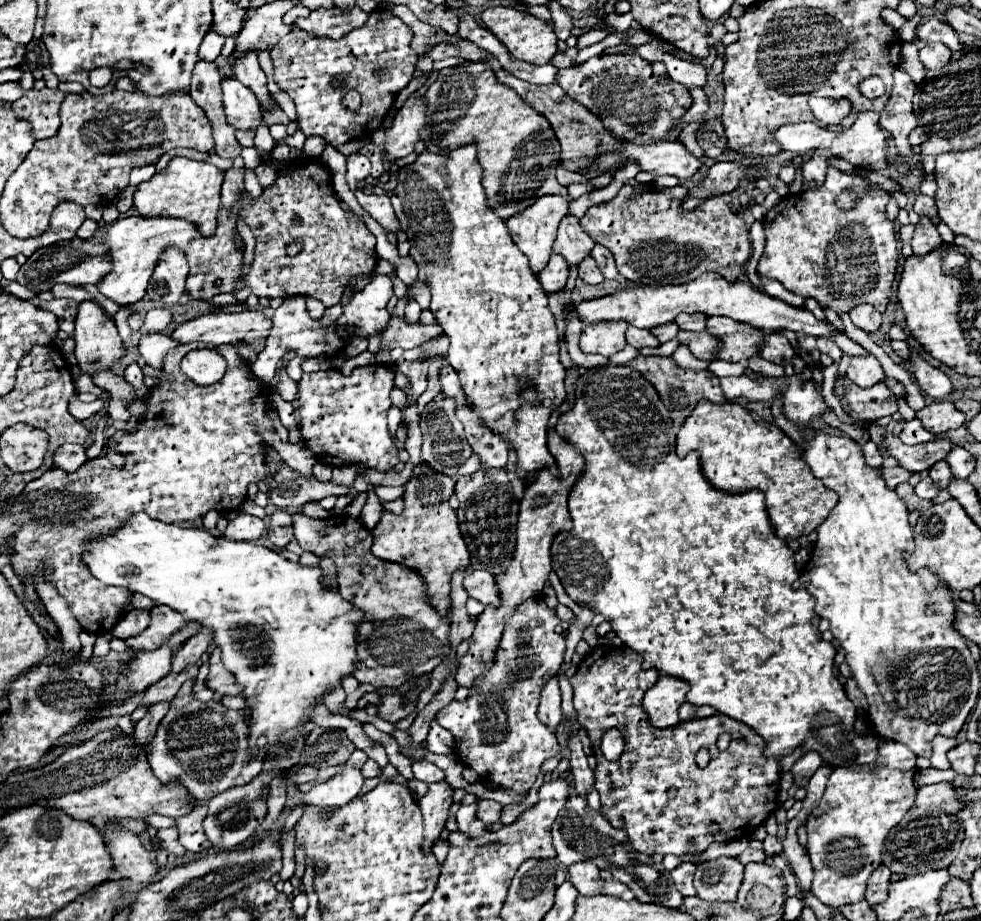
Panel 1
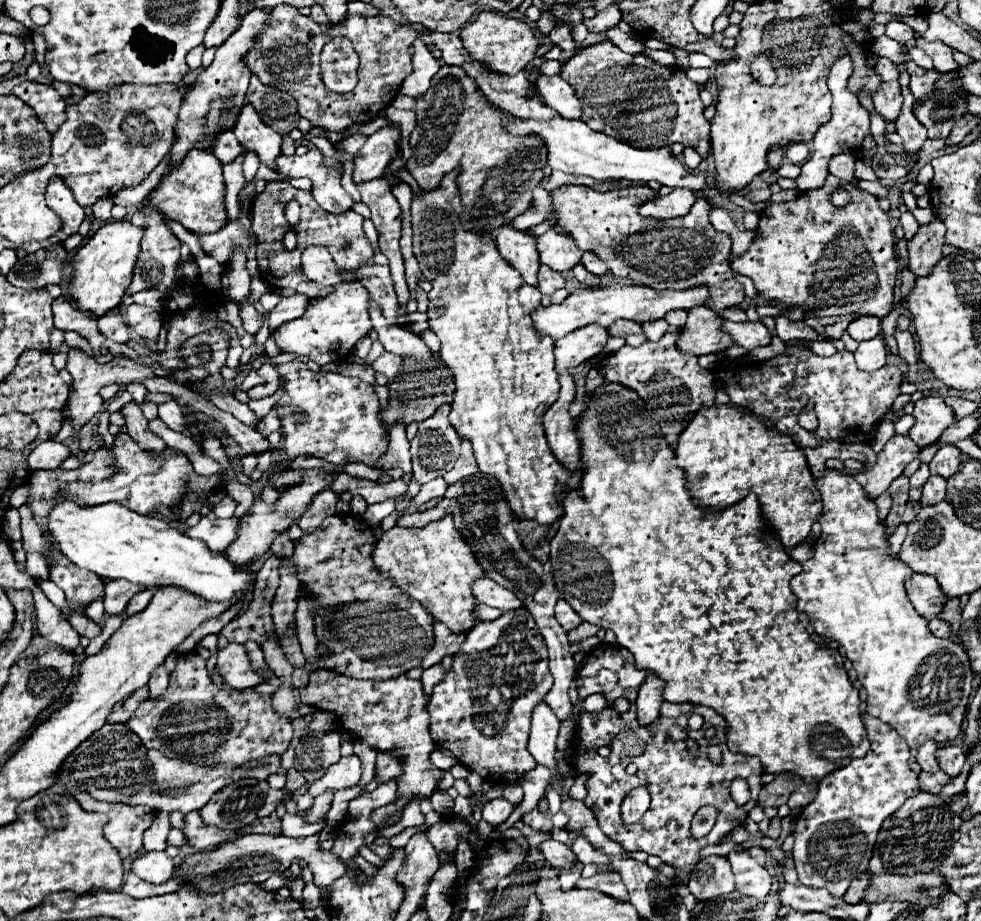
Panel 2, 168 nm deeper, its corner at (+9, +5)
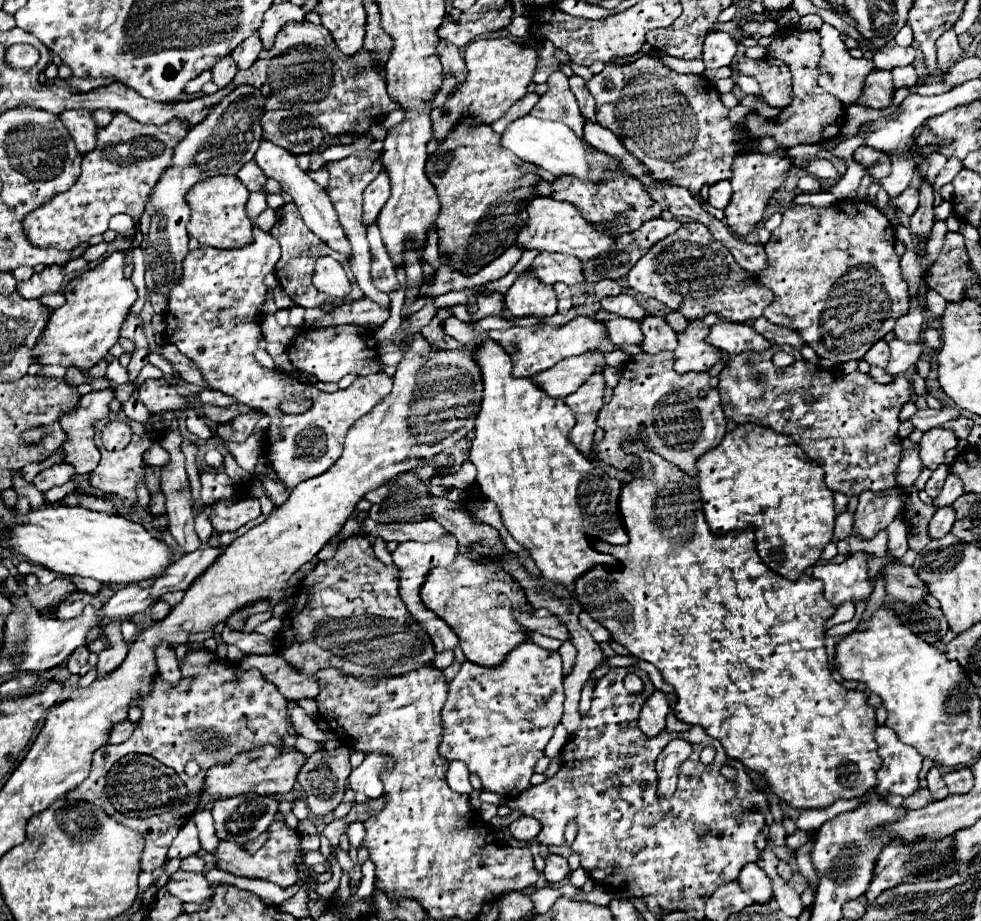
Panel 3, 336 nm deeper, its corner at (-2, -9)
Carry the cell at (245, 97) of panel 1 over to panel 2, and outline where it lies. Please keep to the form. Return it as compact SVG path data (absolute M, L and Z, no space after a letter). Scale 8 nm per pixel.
M245 103L241 107L233 133L247 151L255 151L261 163L273 169L273 161L281 153L281 135L261 121L253 105Z

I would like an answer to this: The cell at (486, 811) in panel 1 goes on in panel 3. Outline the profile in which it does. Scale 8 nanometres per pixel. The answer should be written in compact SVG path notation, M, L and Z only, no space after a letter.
M522 817L514 823L510 823L510 833L520 839L520 841L532 841L540 831L542 831L542 825L540 821L536 821L534 817Z

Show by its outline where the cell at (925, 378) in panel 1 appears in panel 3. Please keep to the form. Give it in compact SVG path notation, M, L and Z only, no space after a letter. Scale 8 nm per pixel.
M920 295L910 297L910 311L896 321L894 335L900 341L916 341L922 337L924 325L924 301Z

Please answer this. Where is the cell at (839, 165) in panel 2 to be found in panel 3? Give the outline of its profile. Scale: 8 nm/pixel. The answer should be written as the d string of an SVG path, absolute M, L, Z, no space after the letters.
M642 55L638 61L630 65L606 65L606 69L598 75L594 75L586 87L596 99L596 121L614 131L614 135L624 143L632 155L636 155L656 179L668 181L674 185L682 185L692 195L700 193L704 185L714 185L724 179L732 179L732 161L740 151L746 149L756 149L764 155L780 155L786 157L790 162L800 169L807 171L816 178L839 180L842 175L826 159L814 158L809 161L803 161L796 165L788 153L780 151L780 145L772 137L762 137L762 139L752 139L742 131L738 123L732 123L728 119L728 109L724 107L720 93L716 91L714 83L702 75L680 75L660 63L656 57Z

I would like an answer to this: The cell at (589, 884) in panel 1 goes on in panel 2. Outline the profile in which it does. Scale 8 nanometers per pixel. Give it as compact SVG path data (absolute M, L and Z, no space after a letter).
M547 839L539 845L539 851L545 855L545 859L549 861L551 867L555 869L573 869L577 865L577 855L571 851L571 847L555 841L555 839Z

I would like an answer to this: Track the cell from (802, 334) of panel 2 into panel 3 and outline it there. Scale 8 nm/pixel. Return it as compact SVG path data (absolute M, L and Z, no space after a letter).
M760 317L752 323L752 329L758 331L760 335L764 335L770 343L776 343L776 345L792 345L796 349L802 349L804 347L804 341L800 341L800 335L796 335L794 331L784 331L784 327L776 327L772 323L768 323L768 319Z

